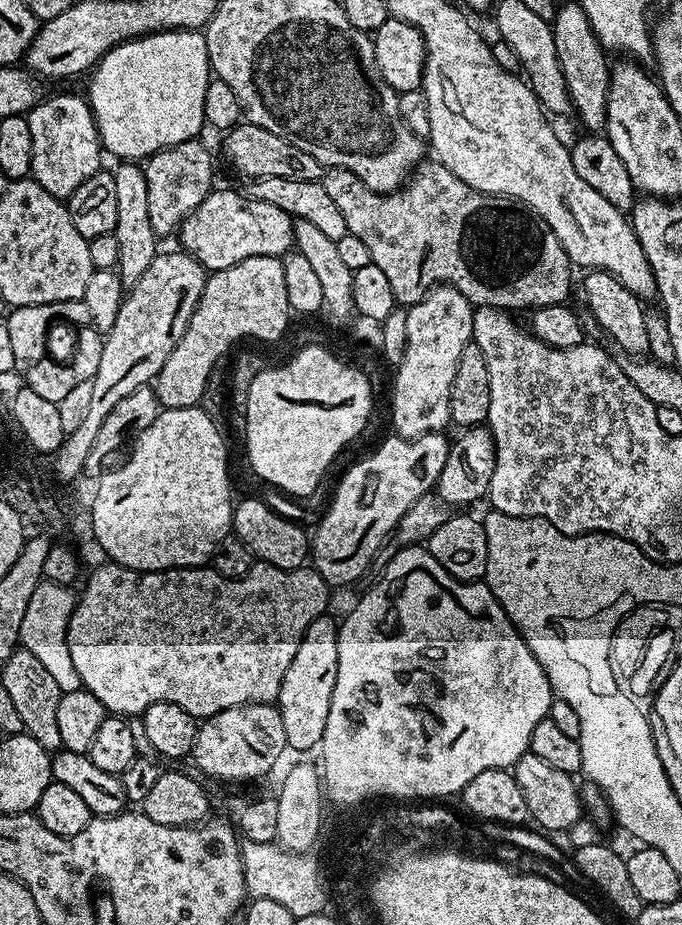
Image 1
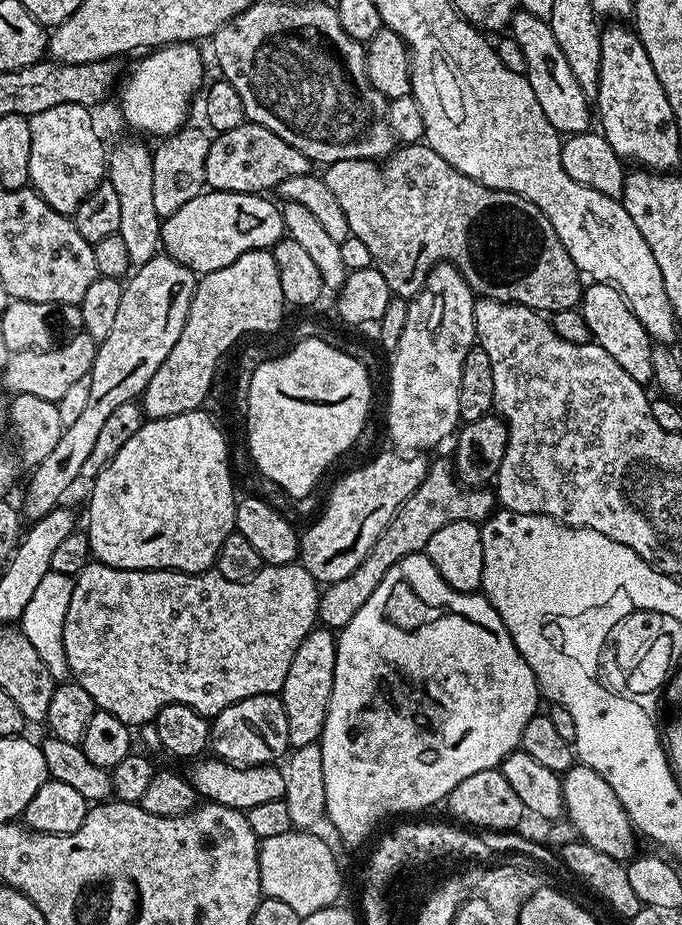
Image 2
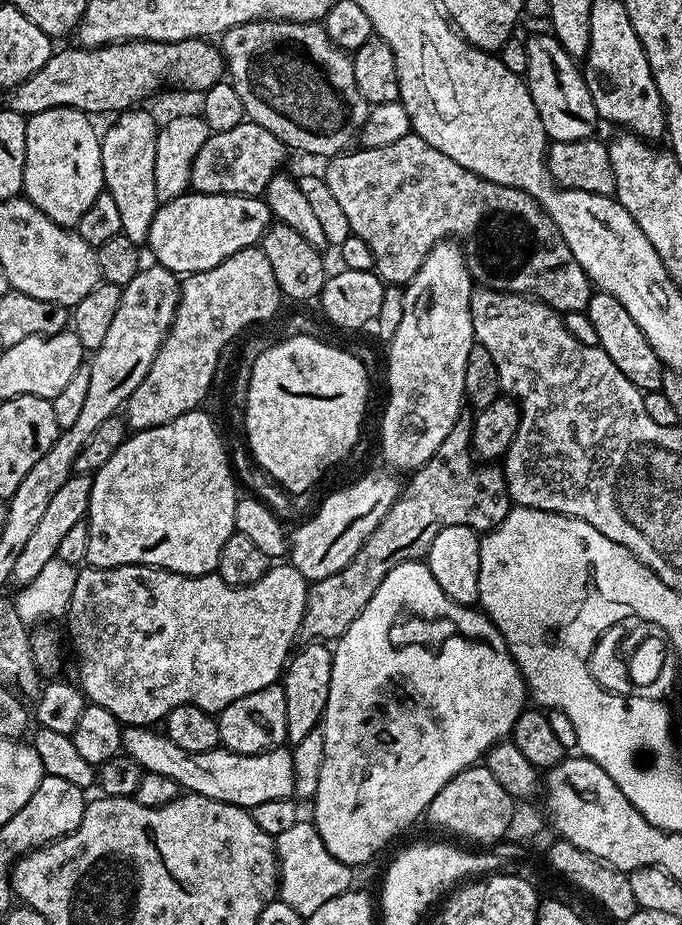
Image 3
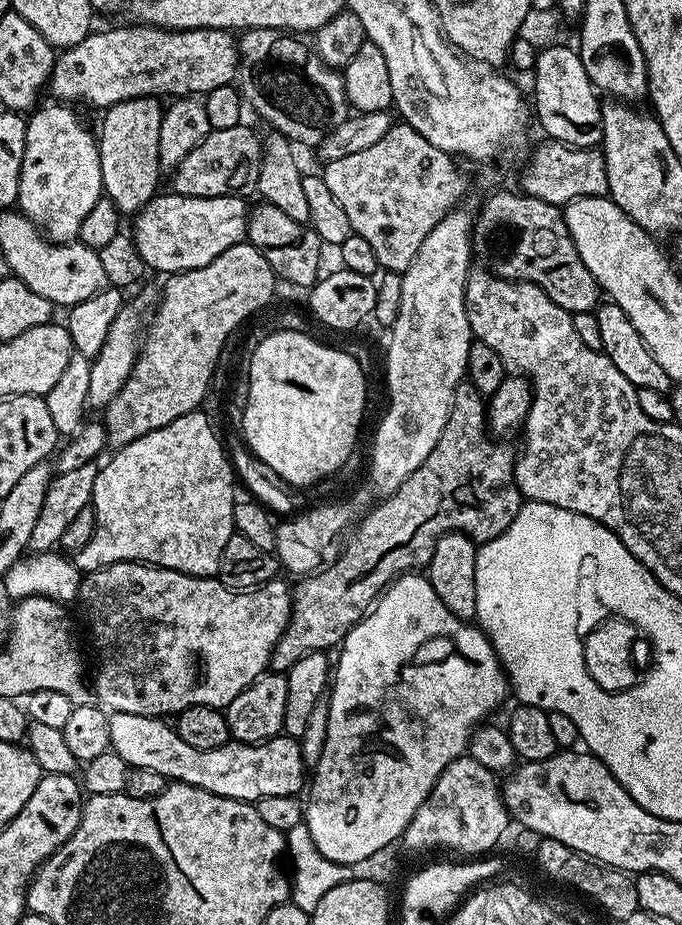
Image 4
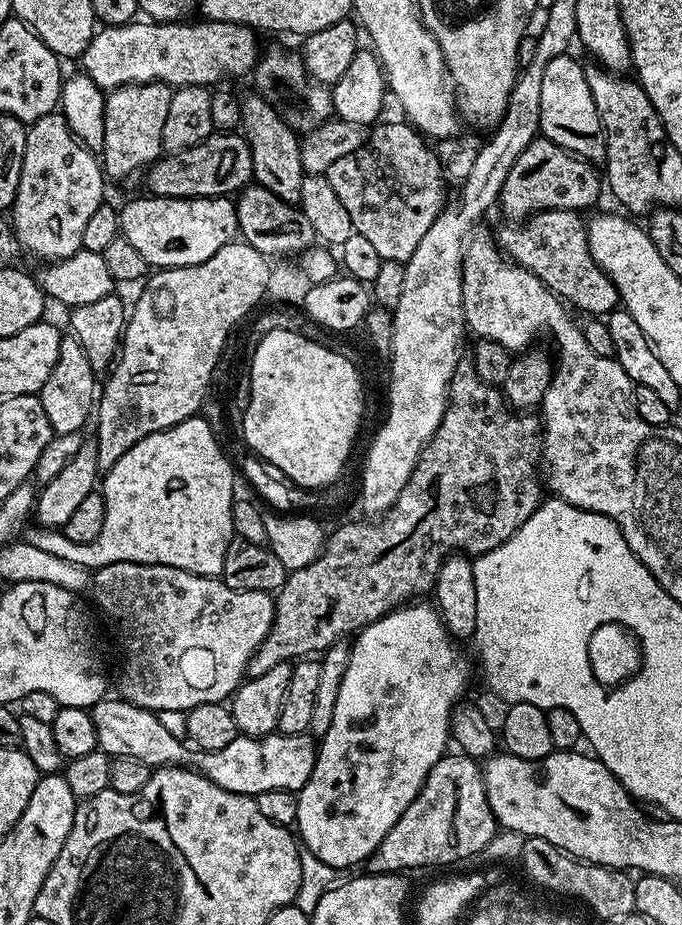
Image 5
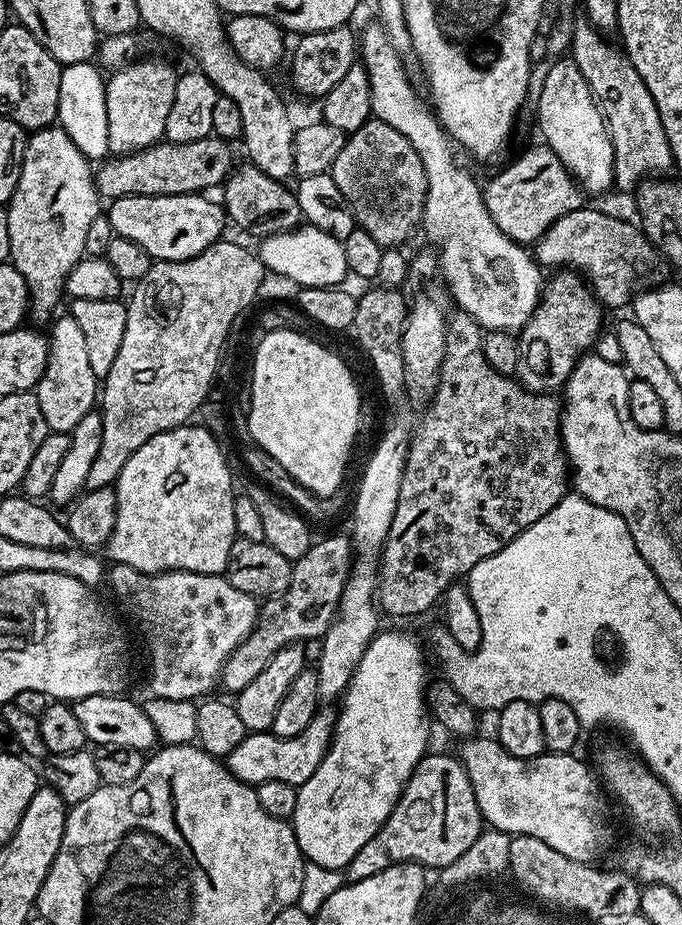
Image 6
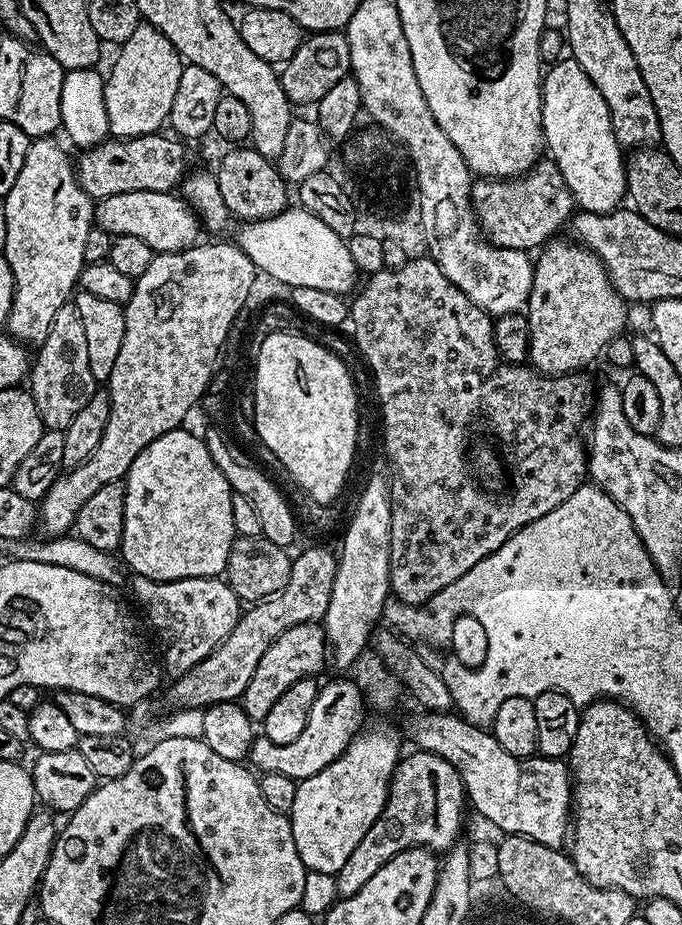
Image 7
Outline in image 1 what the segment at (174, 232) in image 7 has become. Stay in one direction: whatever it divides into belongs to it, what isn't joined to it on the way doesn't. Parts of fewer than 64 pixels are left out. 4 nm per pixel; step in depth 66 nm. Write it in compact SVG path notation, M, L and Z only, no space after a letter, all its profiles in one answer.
M213 190L208 197L185 218L178 229L178 237L182 243L183 251L194 257L209 273L217 272L223 268L234 266L246 258L255 256L278 256L293 251L294 241L292 239L293 217L287 216L282 209L270 202L248 196L239 196L236 192L219 192Z

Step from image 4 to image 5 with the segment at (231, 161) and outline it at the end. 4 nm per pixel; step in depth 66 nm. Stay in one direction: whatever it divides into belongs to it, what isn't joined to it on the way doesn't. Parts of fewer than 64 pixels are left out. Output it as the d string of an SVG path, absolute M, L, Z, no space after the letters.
M216 132L207 136L201 144L184 148L181 152L168 152L161 155L155 164L147 169L147 191L154 196L170 198L211 198L231 197L253 183L250 146L243 135L231 132Z

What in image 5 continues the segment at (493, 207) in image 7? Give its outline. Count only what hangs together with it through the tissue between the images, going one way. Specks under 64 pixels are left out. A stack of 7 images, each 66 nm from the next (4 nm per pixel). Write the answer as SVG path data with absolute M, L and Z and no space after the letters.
M537 138L530 142L528 148L510 172L506 175L505 184L501 188L498 208L508 215L512 222L523 222L537 212L550 210L570 210L580 212L600 200L602 192L602 176L595 172L589 161L567 152L554 142Z

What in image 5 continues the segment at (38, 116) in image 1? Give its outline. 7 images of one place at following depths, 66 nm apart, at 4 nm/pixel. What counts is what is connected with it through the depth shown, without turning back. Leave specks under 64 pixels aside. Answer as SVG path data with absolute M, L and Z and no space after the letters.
M59 111L46 114L42 118L38 118L35 122L27 125L28 133L26 134L26 154L22 158L22 178L18 182L18 194L16 200L12 203L10 209L10 223L12 231L16 234L16 243L21 249L24 248L32 256L37 256L38 259L44 260L43 262L55 262L58 260L65 260L70 258L74 253L82 249L82 233L85 230L86 222L94 214L94 210L98 210L100 204L105 203L106 196L104 196L104 183L106 177L102 171L102 164L93 153L89 152L83 144L77 140L76 135L70 130L70 126L66 122L66 118Z

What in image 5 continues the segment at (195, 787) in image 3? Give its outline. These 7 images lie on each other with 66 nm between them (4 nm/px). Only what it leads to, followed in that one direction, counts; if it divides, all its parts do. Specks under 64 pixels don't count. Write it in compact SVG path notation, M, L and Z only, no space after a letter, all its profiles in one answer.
M123 698L115 699L99 700L90 709L94 730L98 734L99 751L107 752L109 757L133 756L145 760L149 766L191 765L195 771L210 778L210 782L222 786L222 790L253 798L258 794L266 794L266 790L299 793L314 770L318 744L311 735L286 736L279 730L266 736L237 734L234 742L222 746L222 750L193 751L160 721L163 719L157 713L134 706Z

